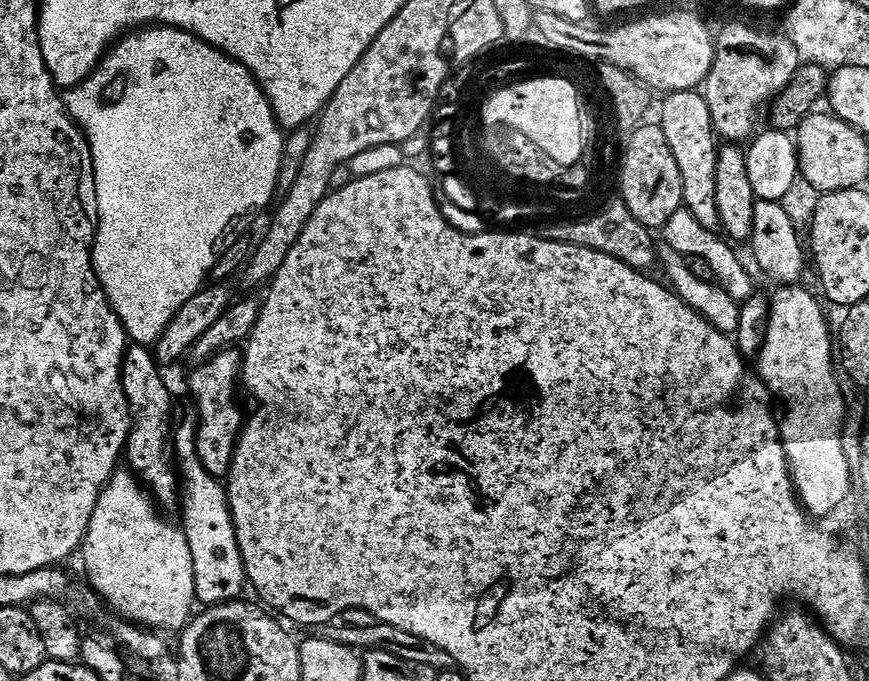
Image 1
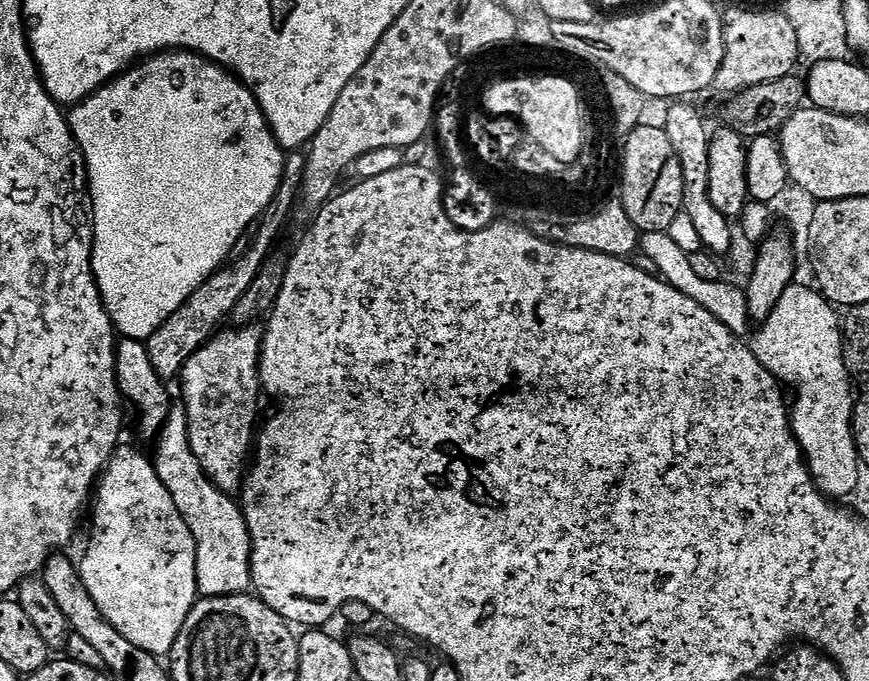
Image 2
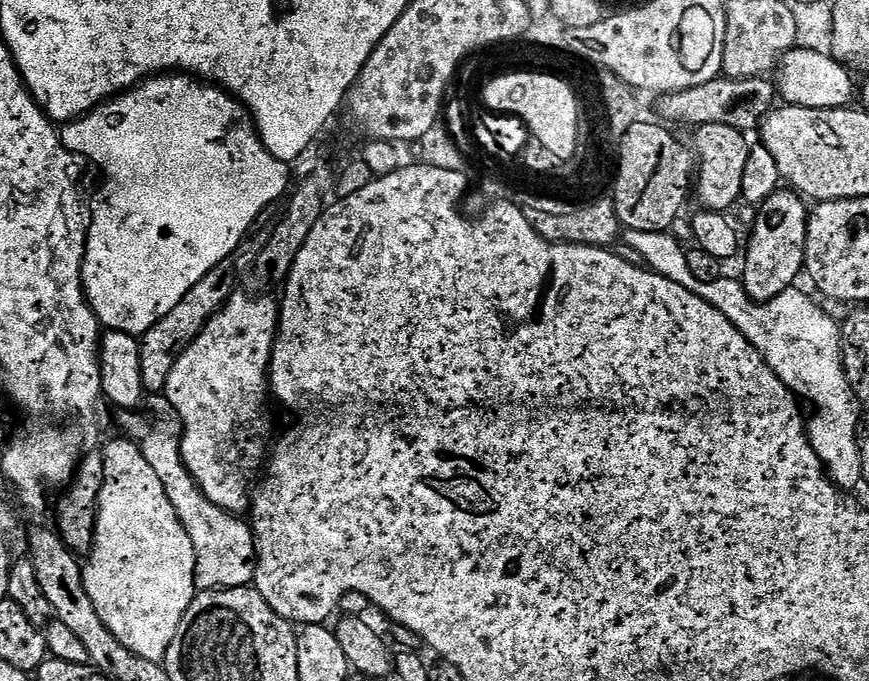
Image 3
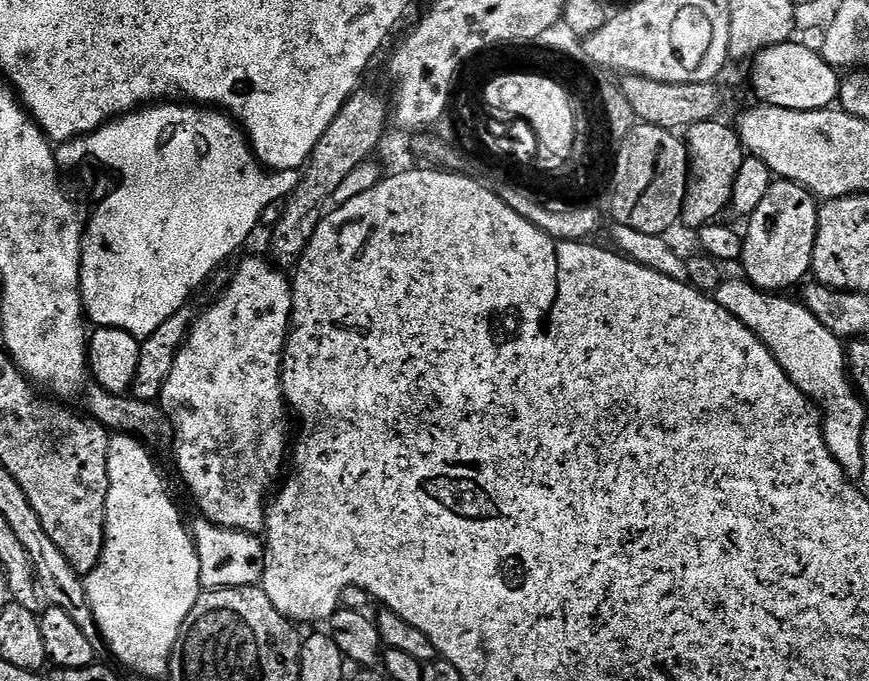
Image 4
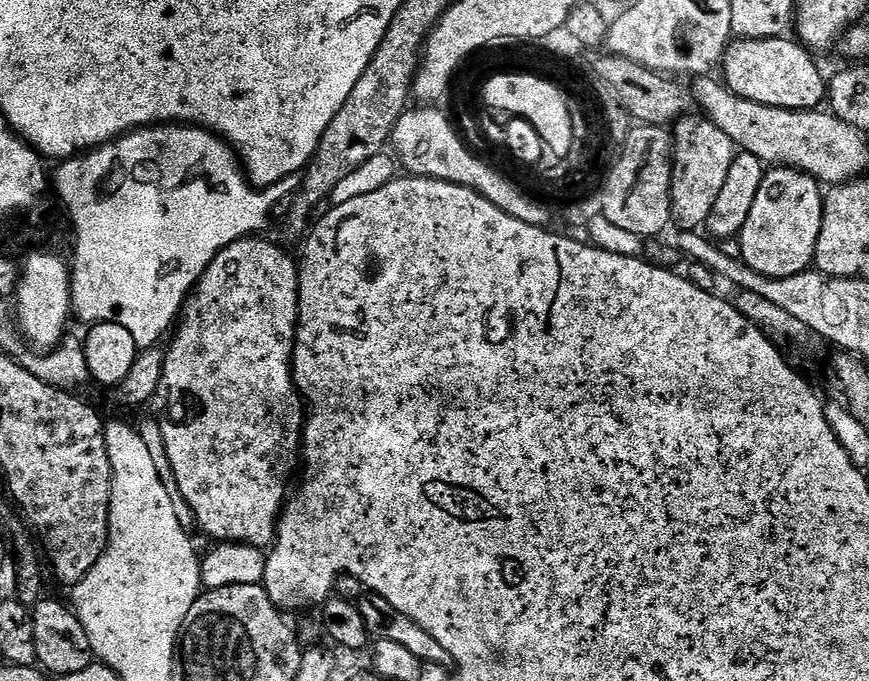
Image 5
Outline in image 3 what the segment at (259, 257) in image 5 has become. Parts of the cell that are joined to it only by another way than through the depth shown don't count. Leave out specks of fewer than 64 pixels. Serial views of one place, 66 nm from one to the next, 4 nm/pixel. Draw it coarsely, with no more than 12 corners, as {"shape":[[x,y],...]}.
{"shape":[[236,291],[163,391],[206,496],[249,507],[273,439],[275,295]]}

